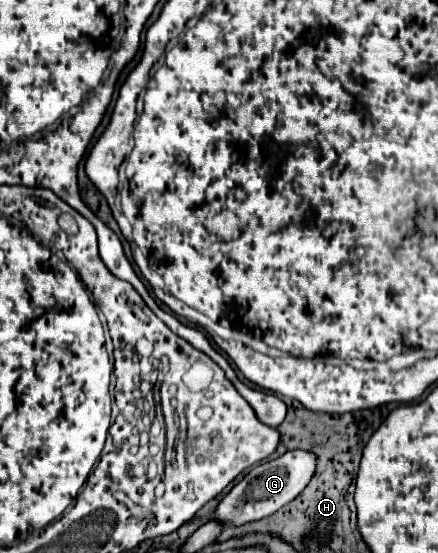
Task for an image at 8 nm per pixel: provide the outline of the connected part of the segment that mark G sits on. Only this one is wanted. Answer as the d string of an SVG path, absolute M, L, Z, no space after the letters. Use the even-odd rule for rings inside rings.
M290 450L286 454L282 454L276 460L264 462L256 468L252 468L220 502L220 506L214 512L214 518L222 520L226 526L230 524L246 524L252 520L260 520L264 516L270 516L274 512L278 512L282 506L286 506L288 502L292 502L312 480L312 476L316 474L316 464L318 464L318 456L310 450Z

